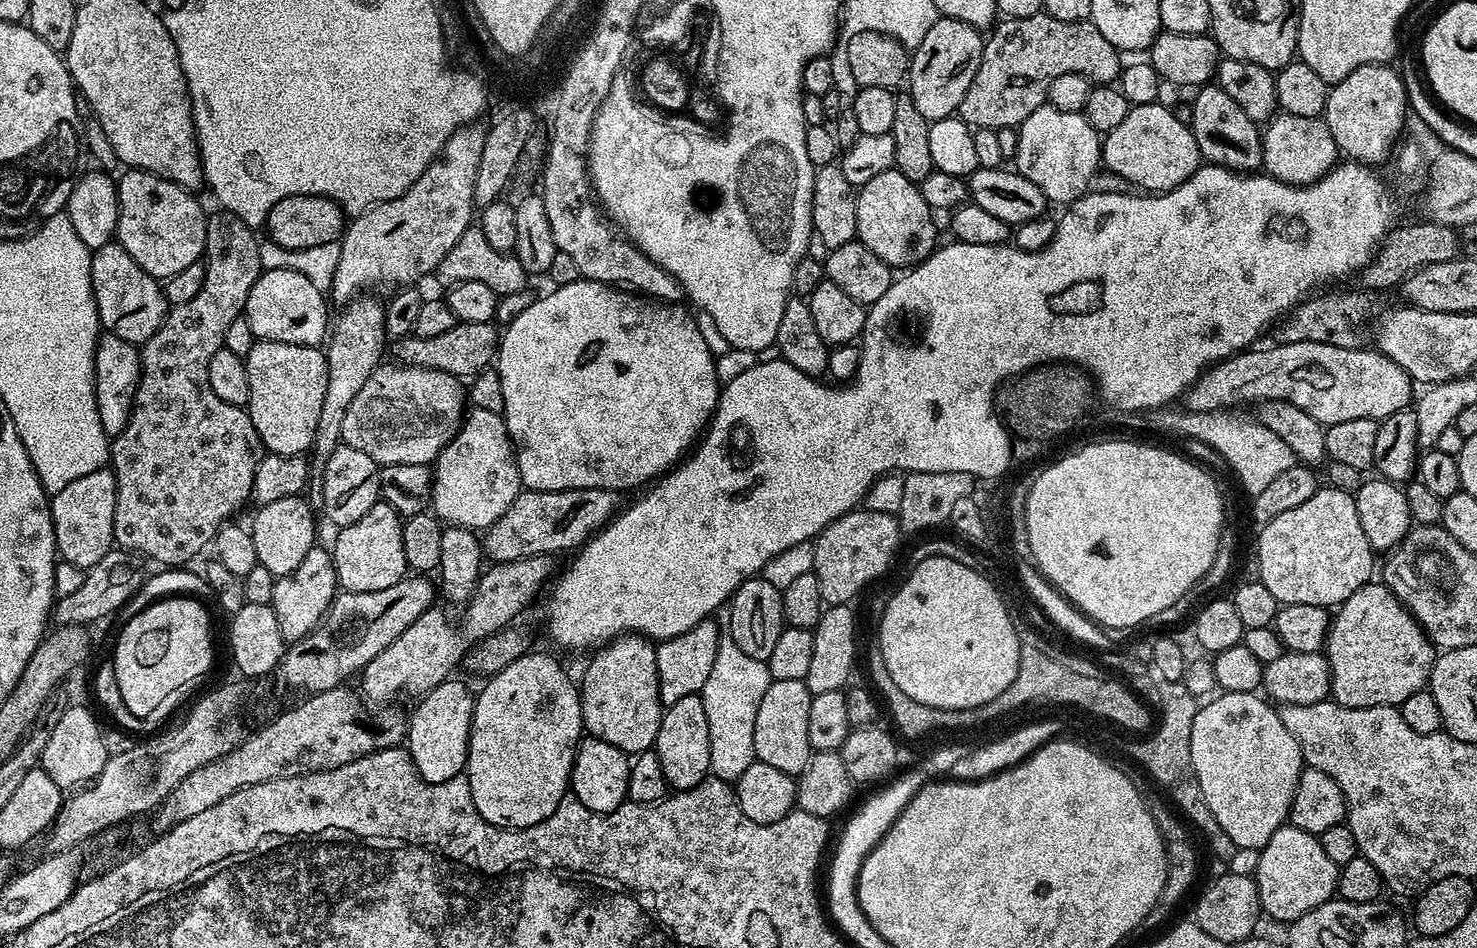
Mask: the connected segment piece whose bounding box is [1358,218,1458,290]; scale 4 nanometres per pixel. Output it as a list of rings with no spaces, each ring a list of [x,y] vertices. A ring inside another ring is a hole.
[[[1421,219],[1421,224],[1404,224],[1393,227],[1384,237],[1384,243],[1378,249],[1378,255],[1368,267],[1359,273],[1363,287],[1368,290],[1376,288],[1392,288],[1403,285],[1407,276],[1414,274],[1420,268],[1434,266],[1438,262],[1450,262],[1457,259],[1456,242],[1458,232],[1455,227],[1446,224],[1435,224],[1433,220]]]

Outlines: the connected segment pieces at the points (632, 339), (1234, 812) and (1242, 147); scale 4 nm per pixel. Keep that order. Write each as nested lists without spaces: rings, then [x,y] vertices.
[[[578,279],[570,282],[569,285],[553,287],[552,292],[548,292],[544,297],[533,299],[532,304],[527,310],[522,310],[514,322],[510,322],[503,329],[500,337],[500,346],[498,349],[498,371],[500,381],[502,382],[502,398],[504,399],[504,425],[508,427],[508,436],[512,440],[512,447],[516,453],[516,465],[520,471],[520,482],[525,489],[533,488],[534,490],[574,490],[575,488],[610,488],[613,490],[625,490],[624,488],[636,488],[647,485],[664,475],[665,472],[672,471],[690,449],[697,443],[698,437],[705,431],[706,425],[712,419],[713,412],[716,411],[716,401],[720,399],[721,383],[716,376],[716,361],[714,352],[708,349],[708,340],[700,333],[700,328],[696,325],[696,320],[681,305],[676,302],[661,302],[651,299],[647,296],[641,296],[635,292],[629,292],[623,288],[614,288],[610,284],[603,284],[597,280]]]
[[[1221,691],[1197,707],[1196,713],[1194,714],[1194,726],[1190,726],[1190,754],[1192,755],[1191,775],[1194,777],[1195,784],[1202,790],[1202,800],[1206,806],[1210,806],[1210,814],[1214,814],[1218,826],[1222,826],[1222,830],[1226,830],[1230,842],[1234,842],[1237,848],[1264,848],[1266,842],[1270,842],[1274,830],[1284,827],[1288,820],[1288,811],[1290,810],[1292,799],[1296,793],[1298,778],[1306,767],[1304,755],[1300,752],[1298,742],[1290,734],[1290,730],[1286,730],[1286,726],[1282,726],[1282,718],[1280,717],[1279,711],[1263,695],[1257,694],[1256,692]]]
[[[1215,82],[1197,87],[1194,95],[1190,127],[1201,157],[1207,163],[1231,168],[1234,172],[1255,173],[1264,162],[1264,142],[1257,121],[1246,118],[1238,102],[1234,102],[1234,98],[1230,98],[1230,94],[1222,91]]]

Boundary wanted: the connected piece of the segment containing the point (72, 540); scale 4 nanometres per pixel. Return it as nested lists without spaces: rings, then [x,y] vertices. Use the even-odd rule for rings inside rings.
[[[105,466],[94,470],[94,474],[85,474],[70,482],[61,492],[55,493],[50,500],[52,506],[52,521],[54,522],[54,538],[56,551],[60,560],[70,562],[85,570],[92,568],[114,548],[114,506],[116,505],[116,475],[111,467]]]

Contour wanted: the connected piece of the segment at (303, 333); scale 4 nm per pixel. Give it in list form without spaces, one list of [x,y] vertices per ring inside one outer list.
[[[290,268],[270,269],[261,271],[258,282],[254,282],[248,295],[246,315],[257,340],[290,342],[294,346],[315,348],[325,343],[330,328],[327,303],[325,293],[305,274]]]

